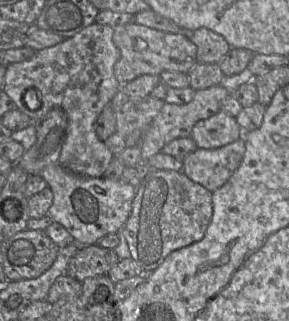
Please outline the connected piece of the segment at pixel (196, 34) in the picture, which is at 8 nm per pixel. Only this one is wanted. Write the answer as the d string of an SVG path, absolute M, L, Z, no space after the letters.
M201 27L187 34L197 47L199 63L217 63L229 52L231 46L220 34Z

